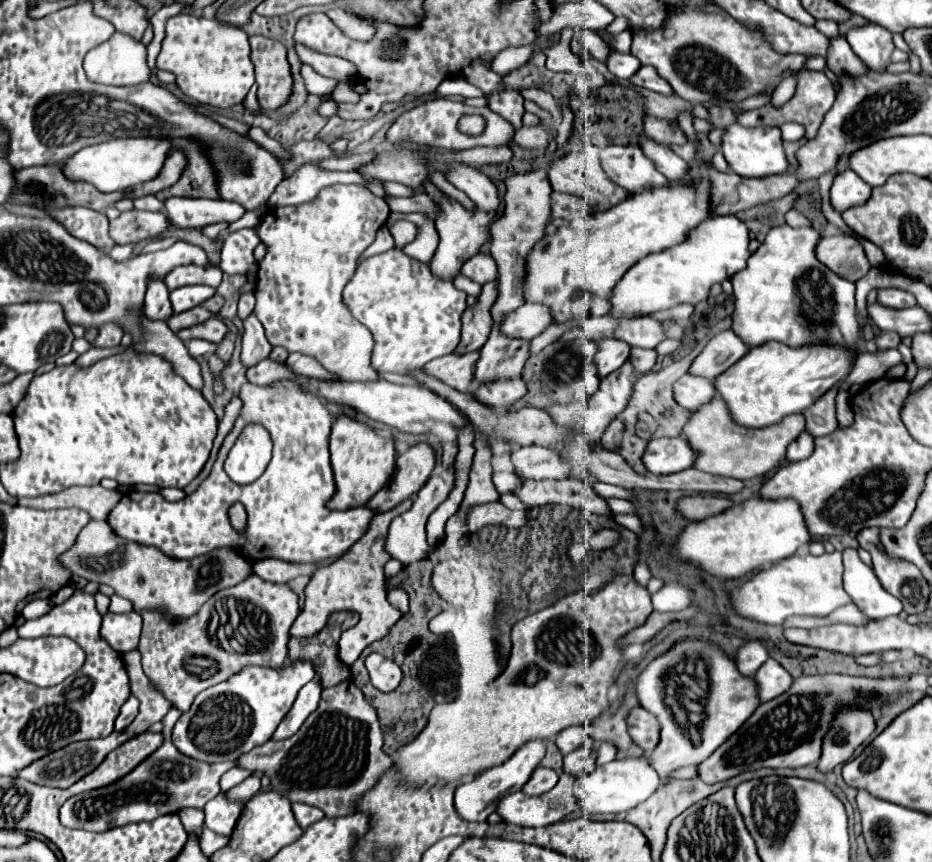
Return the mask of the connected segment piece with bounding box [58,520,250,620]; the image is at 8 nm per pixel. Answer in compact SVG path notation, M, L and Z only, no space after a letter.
M96 520L82 528L74 546L68 548L58 562L78 564L84 568L86 580L112 586L118 596L132 602L134 612L142 614L142 610L162 610L170 620L194 616L218 590L232 588L250 576L250 564L230 548L214 550L194 560L174 560L152 546L118 538L106 522Z

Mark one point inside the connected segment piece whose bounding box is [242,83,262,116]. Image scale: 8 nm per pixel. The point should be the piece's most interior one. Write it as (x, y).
(250, 103)

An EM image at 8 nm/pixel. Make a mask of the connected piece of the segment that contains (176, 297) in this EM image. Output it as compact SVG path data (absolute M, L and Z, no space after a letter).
M184 286L184 288L176 288L170 292L170 302L172 302L174 312L184 312L202 304L206 298L214 294L216 290L208 286Z

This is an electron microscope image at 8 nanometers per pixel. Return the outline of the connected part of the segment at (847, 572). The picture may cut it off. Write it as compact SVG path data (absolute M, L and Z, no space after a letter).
M856 548L844 550L844 590L870 620L896 616L902 612L900 600L880 588L880 580L876 580L872 568L858 558Z

